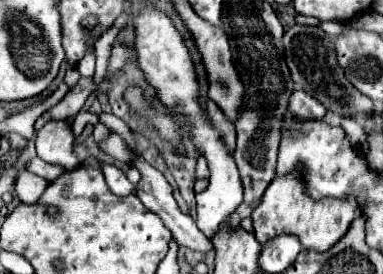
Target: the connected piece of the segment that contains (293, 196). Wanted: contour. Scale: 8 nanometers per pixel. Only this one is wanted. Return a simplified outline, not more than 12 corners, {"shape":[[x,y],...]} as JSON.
{"shape":[[303,170],[275,176],[253,210],[263,244],[289,232],[327,250],[359,214],[357,198],[313,200]]}

